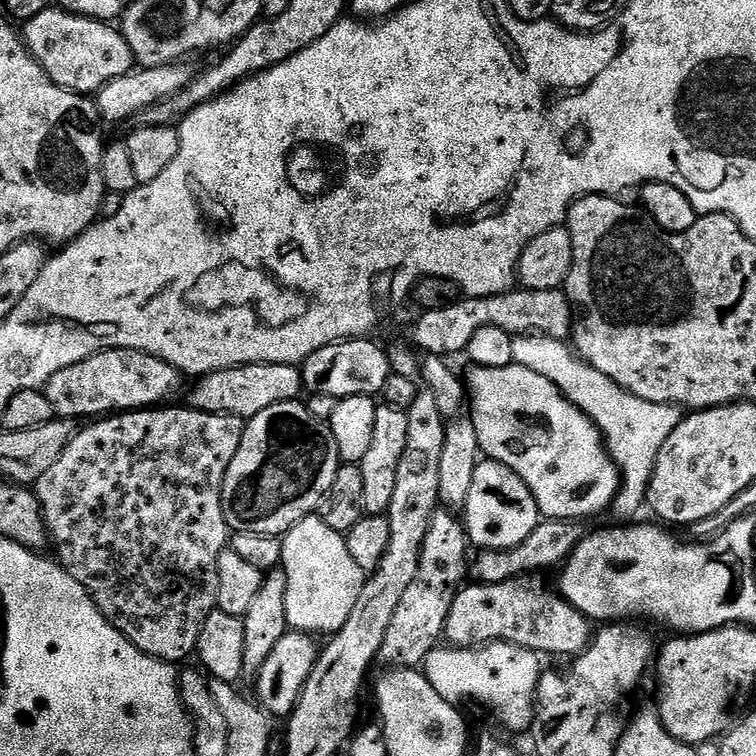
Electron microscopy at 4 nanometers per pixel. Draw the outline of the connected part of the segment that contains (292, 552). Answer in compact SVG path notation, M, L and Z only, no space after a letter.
M313 514L302 518L302 522L295 524L283 537L283 542L282 568L288 574L286 578L286 618L289 629L309 634L317 634L316 632L335 634L338 630L342 630L345 615L350 610L354 610L358 602L358 594L362 594L366 579L364 571L350 555L347 539L341 533L330 530L330 526L326 526L326 522L322 522L318 514Z

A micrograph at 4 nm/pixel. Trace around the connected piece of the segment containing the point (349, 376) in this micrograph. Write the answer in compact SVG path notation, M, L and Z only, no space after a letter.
M353 338L322 346L322 350L304 360L302 371L309 393L332 396L337 401L351 396L379 397L394 374L389 353L383 352L372 338Z

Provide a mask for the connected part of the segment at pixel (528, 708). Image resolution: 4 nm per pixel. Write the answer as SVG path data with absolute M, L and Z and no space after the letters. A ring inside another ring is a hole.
M495 643L479 648L453 648L451 646L437 646L422 665L422 671L429 682L442 694L442 698L456 702L459 696L468 700L477 700L484 708L492 711L492 716L504 728L512 732L527 733L532 727L532 719L536 713L536 688L540 684L542 667L541 657L522 646Z

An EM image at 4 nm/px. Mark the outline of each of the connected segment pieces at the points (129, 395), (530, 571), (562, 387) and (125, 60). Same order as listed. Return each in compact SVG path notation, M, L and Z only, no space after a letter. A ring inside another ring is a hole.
M107 348L105 352L95 352L74 366L66 366L66 370L58 370L58 374L54 374L46 386L46 395L57 417L84 422L89 418L104 418L109 414L163 405L171 401L168 399L184 383L186 380L182 373L162 358L142 350Z
M541 519L540 525L522 542L506 550L490 550L489 548L477 551L470 564L470 576L478 584L501 584L507 580L519 580L540 574L543 568L555 569L563 565L564 561L585 540L585 525L575 520Z
M517 336L514 339L514 361L534 370L534 374L542 374L542 378L548 378L575 408L582 409L596 424L596 428L604 438L608 453L620 470L622 481L620 491L617 492L616 499L612 501L611 515L616 515L620 519L617 521L620 522L631 521L633 518L639 517L636 515L648 504L648 487L650 478L654 474L654 466L658 462L658 454L662 450L662 446L666 446L666 438L670 438L670 434L674 434L674 430L678 430L682 419L681 409L674 404L646 402L642 398L622 390L608 376L594 370L594 366L589 364L587 359L580 357L579 360L575 356L577 353L571 347L568 349L568 346L563 340L545 336Z
M59 6L23 21L22 35L42 70L68 92L99 93L100 89L114 82L114 78L122 78L133 71L136 64L136 56L119 27L89 16L78 16Z

